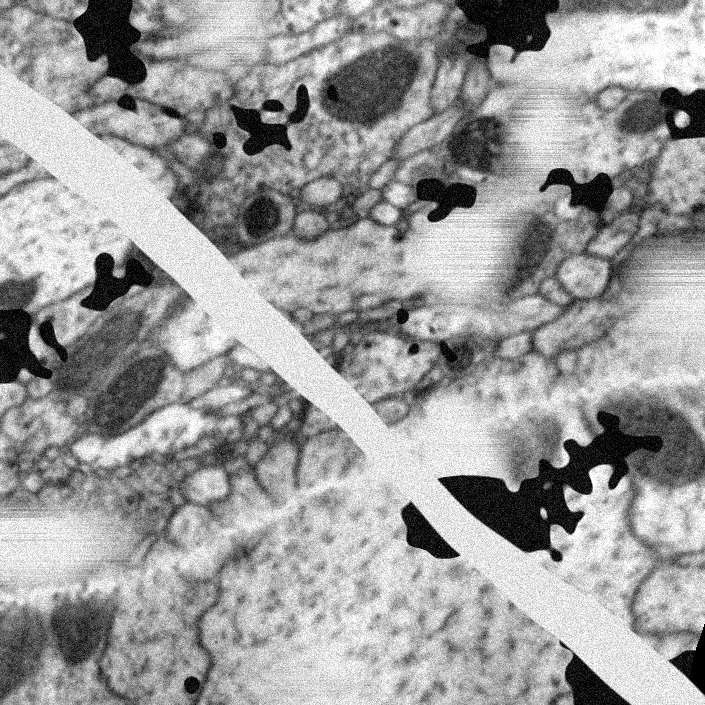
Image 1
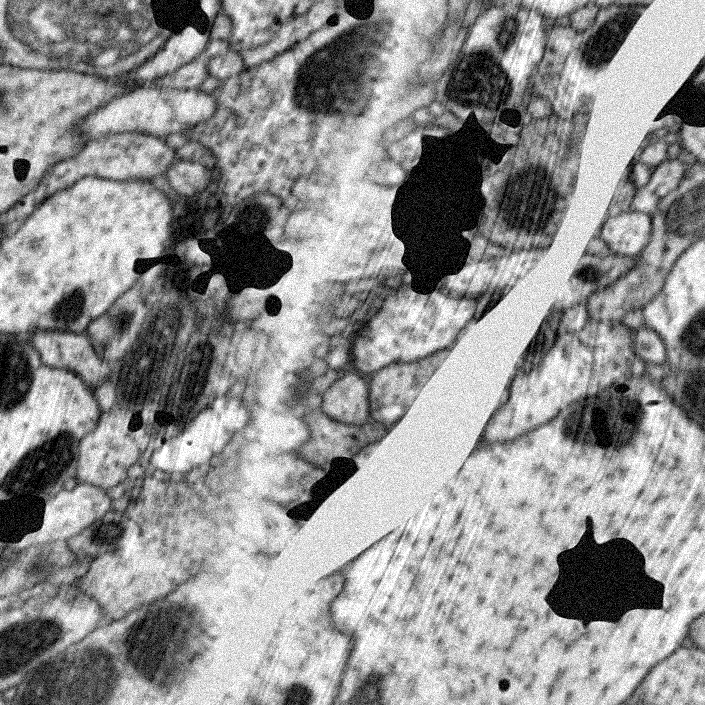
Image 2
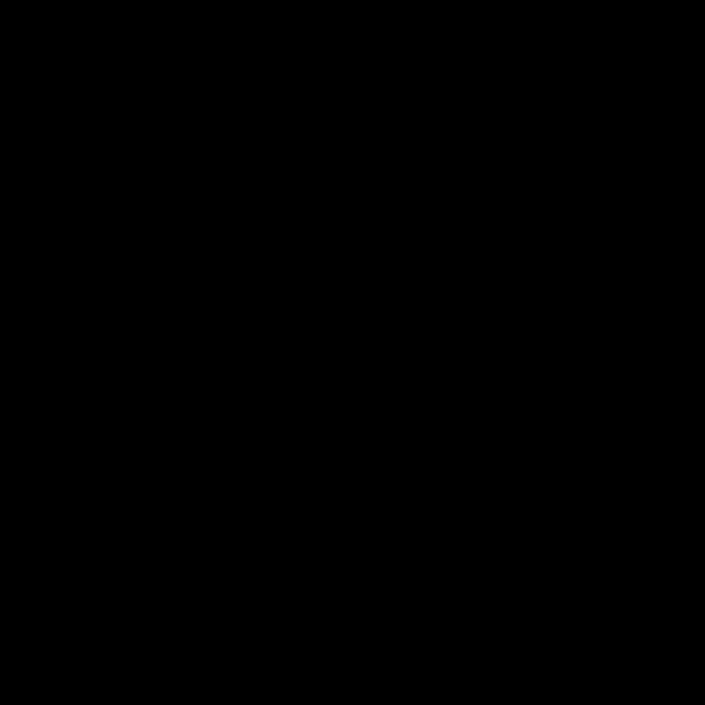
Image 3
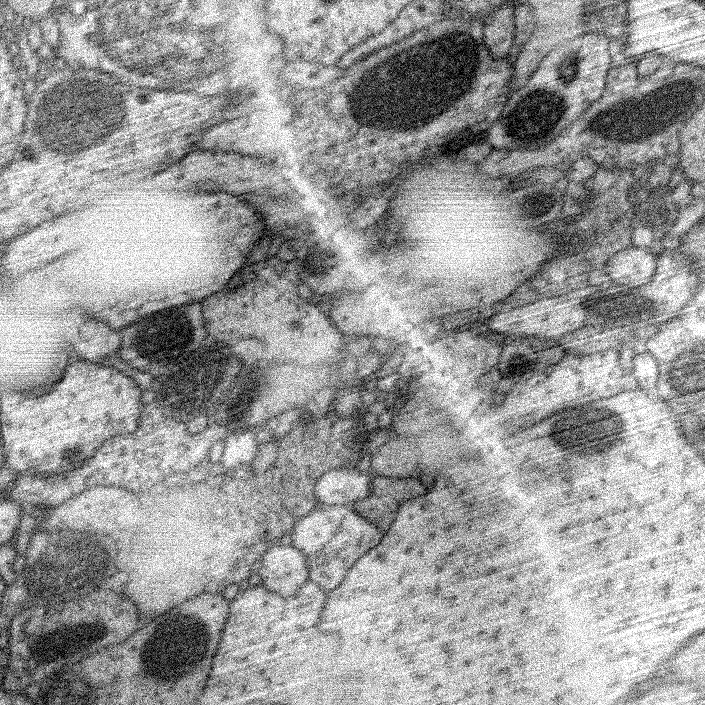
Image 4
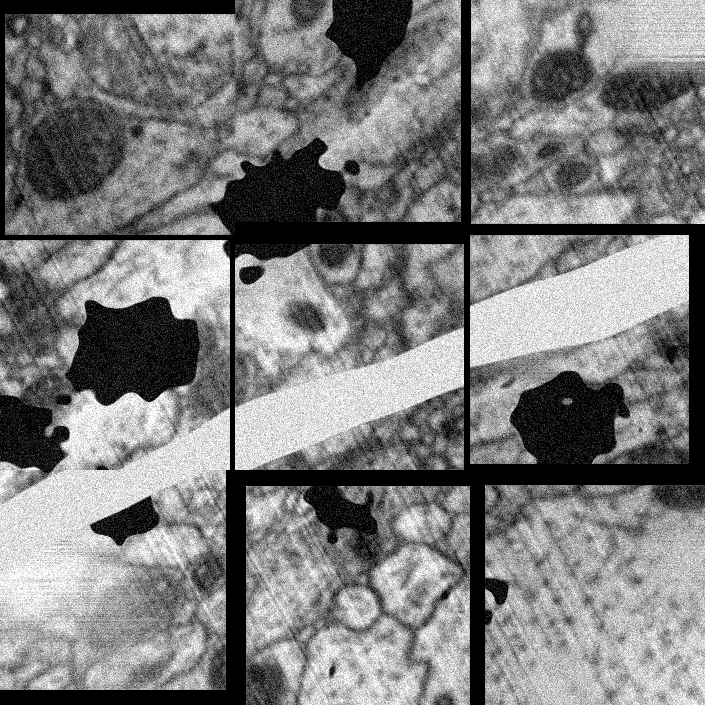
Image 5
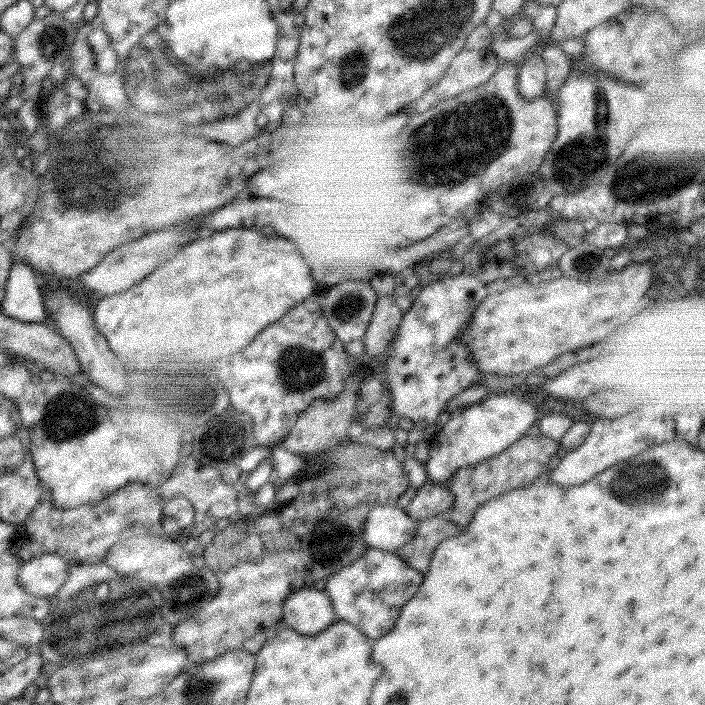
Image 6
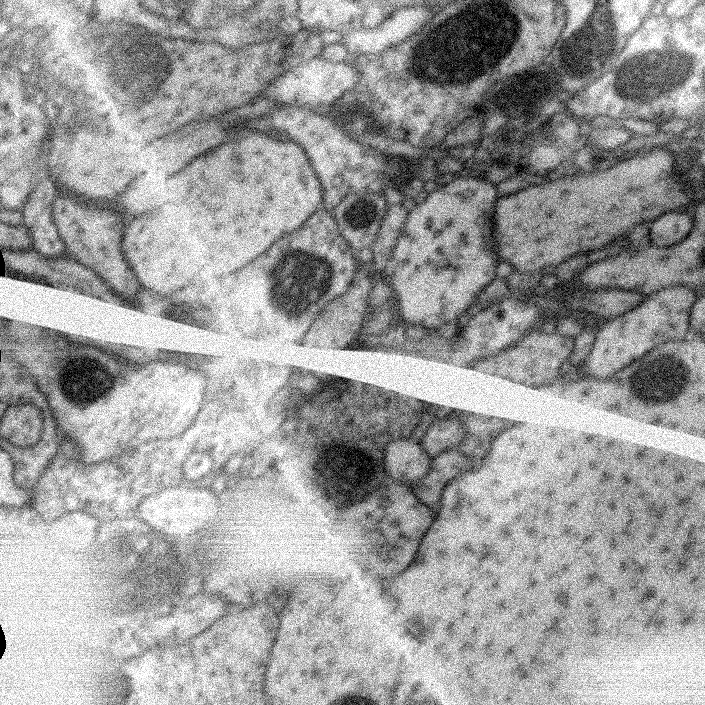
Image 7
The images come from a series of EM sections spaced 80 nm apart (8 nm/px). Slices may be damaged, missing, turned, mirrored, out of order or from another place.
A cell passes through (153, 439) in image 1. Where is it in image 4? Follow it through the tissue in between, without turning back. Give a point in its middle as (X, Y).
(240, 448)

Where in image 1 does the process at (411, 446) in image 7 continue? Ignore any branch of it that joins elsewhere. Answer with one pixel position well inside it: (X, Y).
(209, 485)

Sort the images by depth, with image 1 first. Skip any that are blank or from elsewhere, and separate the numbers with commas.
1, 2, 4, 5, 6, 7

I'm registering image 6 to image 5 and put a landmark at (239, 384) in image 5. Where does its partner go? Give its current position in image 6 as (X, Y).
(240, 433)

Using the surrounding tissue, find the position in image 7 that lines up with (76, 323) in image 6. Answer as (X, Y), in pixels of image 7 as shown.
(97, 251)

